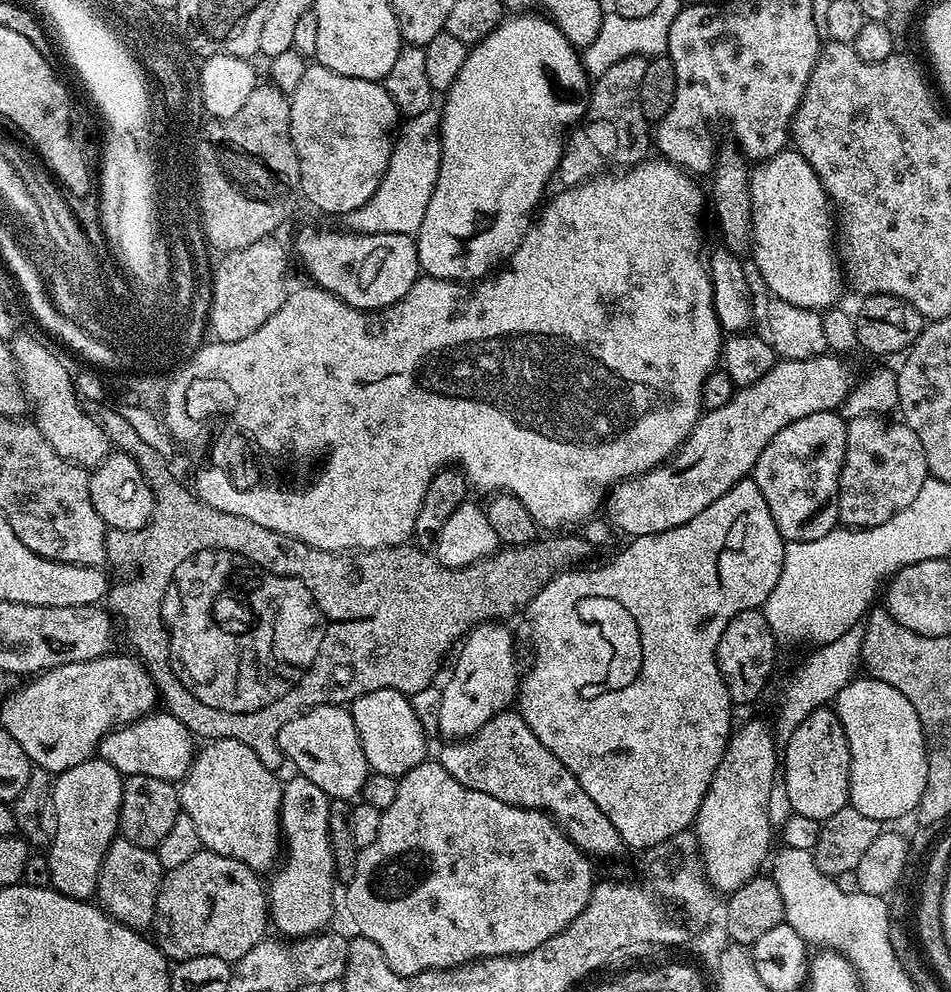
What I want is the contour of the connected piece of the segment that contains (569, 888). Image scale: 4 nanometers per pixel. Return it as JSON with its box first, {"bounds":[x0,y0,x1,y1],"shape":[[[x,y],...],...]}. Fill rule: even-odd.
{"bounds":[346,758,593,976],"shape":[[[426,758],[414,770],[399,777],[398,795],[388,808],[380,813],[382,826],[378,826],[378,838],[370,842],[370,846],[359,849],[356,854],[354,878],[346,885],[348,892],[348,908],[352,911],[352,920],[356,923],[355,931],[359,935],[370,938],[378,950],[386,958],[390,970],[399,976],[417,976],[423,972],[434,972],[438,968],[457,968],[459,964],[471,964],[473,960],[483,960],[486,956],[521,956],[535,948],[541,948],[554,934],[566,930],[592,897],[593,861],[574,842],[570,842],[564,831],[554,823],[547,812],[539,812],[536,808],[519,808],[506,802],[498,802],[498,798],[490,798],[490,794],[482,794],[478,790],[470,790],[462,786],[435,759]]]}

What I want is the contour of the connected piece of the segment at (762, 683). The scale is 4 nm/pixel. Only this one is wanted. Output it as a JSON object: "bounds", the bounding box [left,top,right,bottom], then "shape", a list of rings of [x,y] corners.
{"bounds":[716,608,776,705],"shape":[[[751,608],[730,618],[716,647],[716,661],[733,705],[752,704],[763,694],[776,664],[776,647],[776,635],[770,630],[770,622],[763,611]]]}

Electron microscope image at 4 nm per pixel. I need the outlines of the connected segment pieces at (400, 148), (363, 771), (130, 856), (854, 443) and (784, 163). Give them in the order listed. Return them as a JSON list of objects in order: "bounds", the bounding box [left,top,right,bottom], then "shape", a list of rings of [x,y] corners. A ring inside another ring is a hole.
[{"bounds":[343,107,440,237],"shape":[[[435,107],[426,110],[426,114],[409,116],[399,125],[394,137],[390,162],[386,166],[386,174],[382,174],[382,182],[378,182],[378,190],[358,210],[347,213],[343,217],[343,227],[349,233],[369,236],[370,234],[402,234],[415,237],[422,226],[422,217],[426,215],[426,206],[430,206],[430,194],[434,194],[434,186],[438,182],[440,170],[440,112]]]},{"bounds":[277,704,370,801],"shape":[[[319,704],[309,712],[302,713],[298,718],[286,722],[278,734],[277,745],[284,752],[285,761],[296,767],[295,771],[304,776],[318,790],[322,790],[332,800],[355,801],[364,791],[364,783],[370,774],[366,754],[362,750],[362,742],[358,738],[358,730],[354,726],[354,718],[347,707],[339,704]]]},{"bounds":[95,838,166,930],"shape":[[[117,838],[102,858],[95,899],[119,924],[137,930],[151,929],[156,918],[158,890],[165,875],[166,870],[153,849],[134,846],[134,842]]]},{"bounds":[838,414,930,529],"shape":[[[880,414],[859,416],[847,421],[847,426],[846,452],[838,482],[840,524],[851,529],[882,526],[882,522],[890,522],[890,518],[894,518],[898,510],[906,510],[906,506],[914,502],[918,490],[922,490],[922,482],[930,479],[922,442],[918,442],[918,434],[914,434],[914,430],[910,430],[907,424],[891,424],[888,418]]]},{"bounds":[748,150,842,310],"shape":[[[785,150],[759,161],[748,177],[752,203],[752,242],[750,257],[756,263],[764,284],[775,299],[813,310],[833,307],[842,288],[842,268],[834,247],[834,209],[824,193],[822,182],[800,152]]]}]

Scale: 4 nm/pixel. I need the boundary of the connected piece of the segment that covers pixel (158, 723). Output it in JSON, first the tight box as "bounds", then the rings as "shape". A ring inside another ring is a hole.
{"bounds":[99,710,194,782],"shape":[[[153,710],[141,720],[116,728],[100,741],[99,759],[110,762],[120,775],[146,774],[150,778],[162,778],[173,782],[183,781],[194,759],[194,737],[183,722],[166,710]]]}

